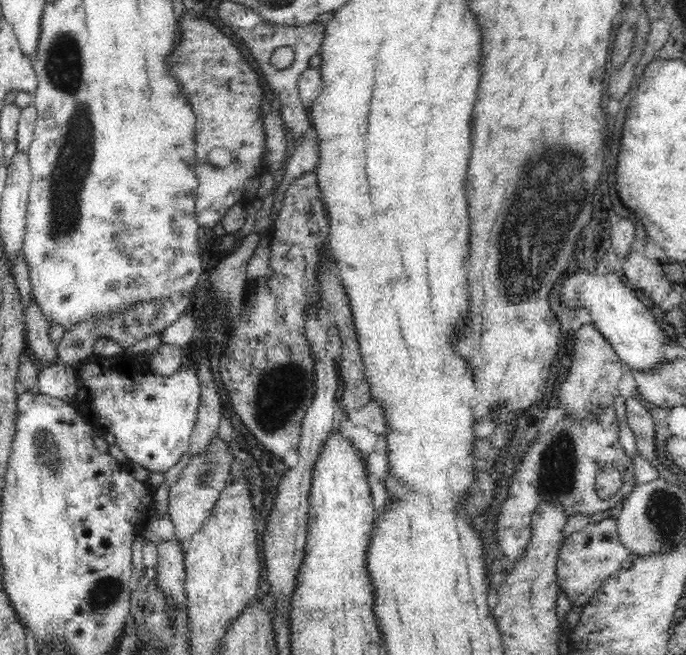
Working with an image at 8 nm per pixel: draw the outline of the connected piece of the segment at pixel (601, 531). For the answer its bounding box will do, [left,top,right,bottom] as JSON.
[556,515,632,607]

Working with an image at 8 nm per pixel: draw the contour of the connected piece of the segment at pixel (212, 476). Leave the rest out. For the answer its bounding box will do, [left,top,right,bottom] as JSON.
[168,434,234,543]

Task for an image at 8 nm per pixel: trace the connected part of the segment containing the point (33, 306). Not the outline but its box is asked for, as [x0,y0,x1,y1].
[25,296,60,366]

